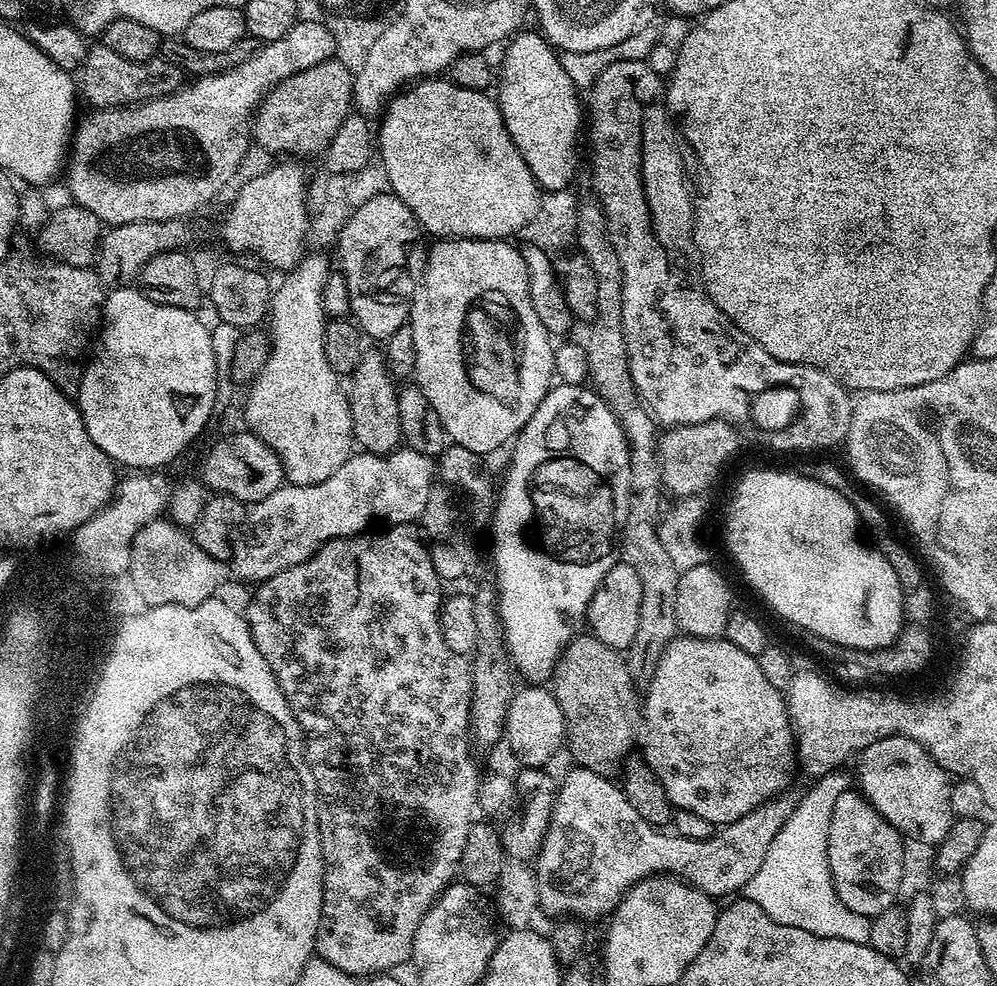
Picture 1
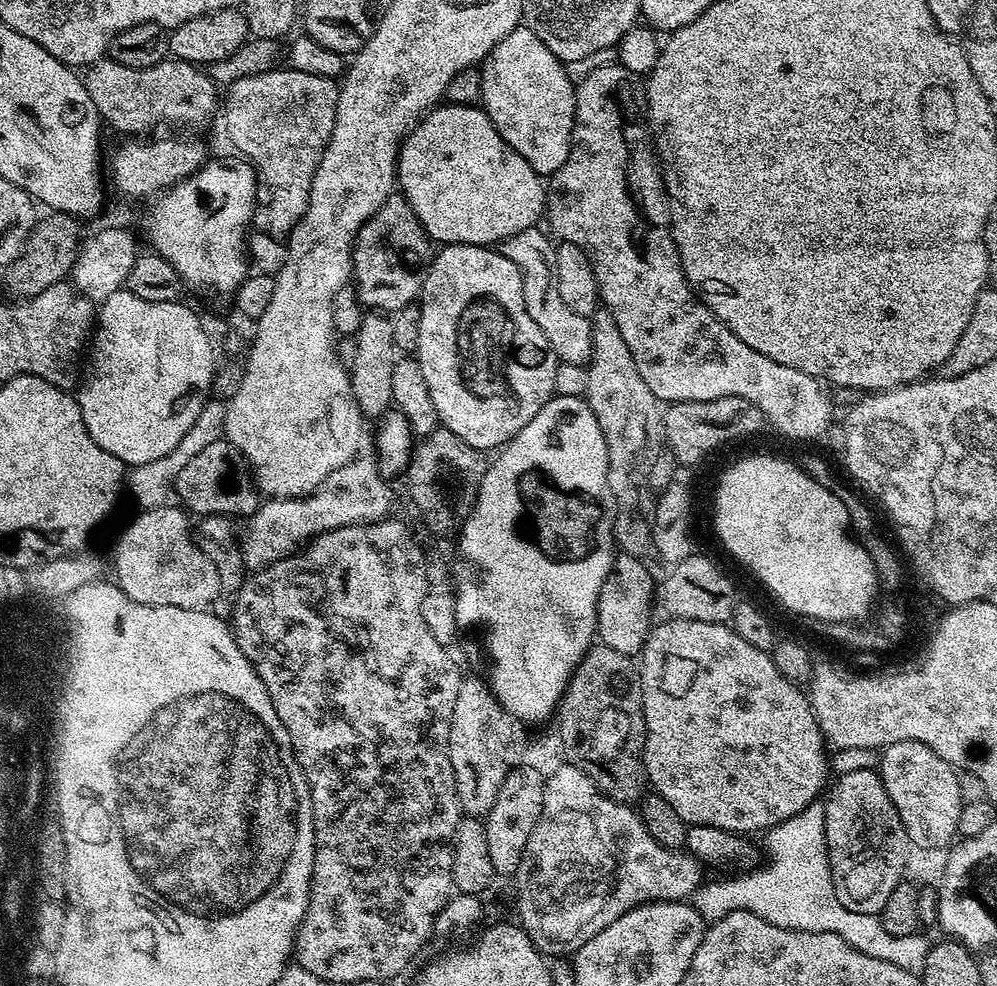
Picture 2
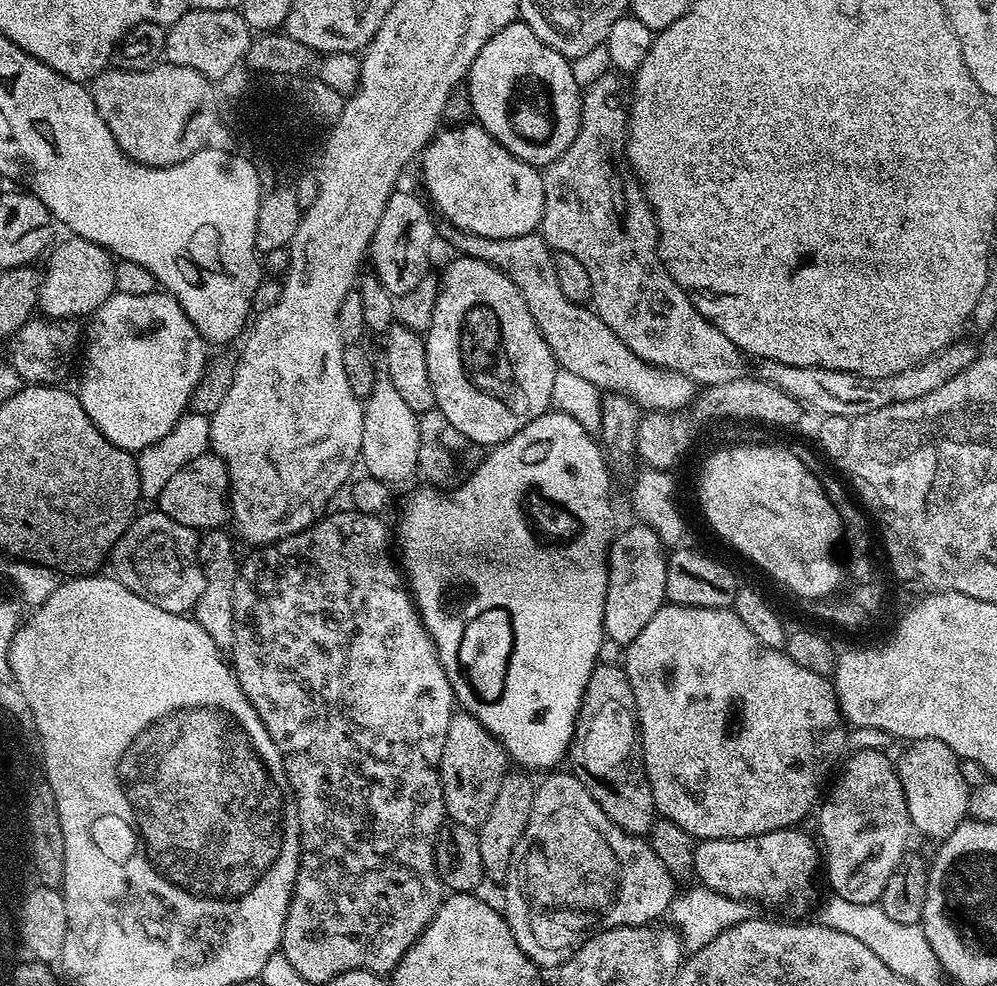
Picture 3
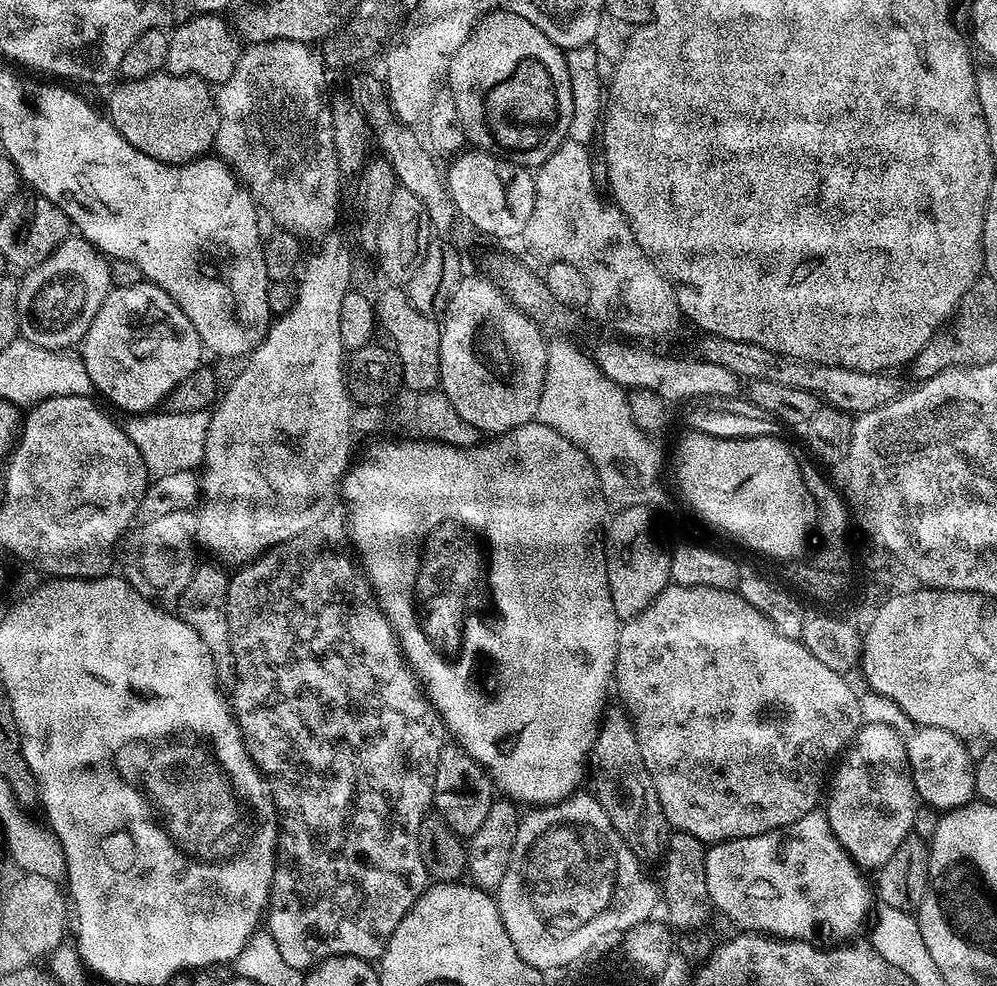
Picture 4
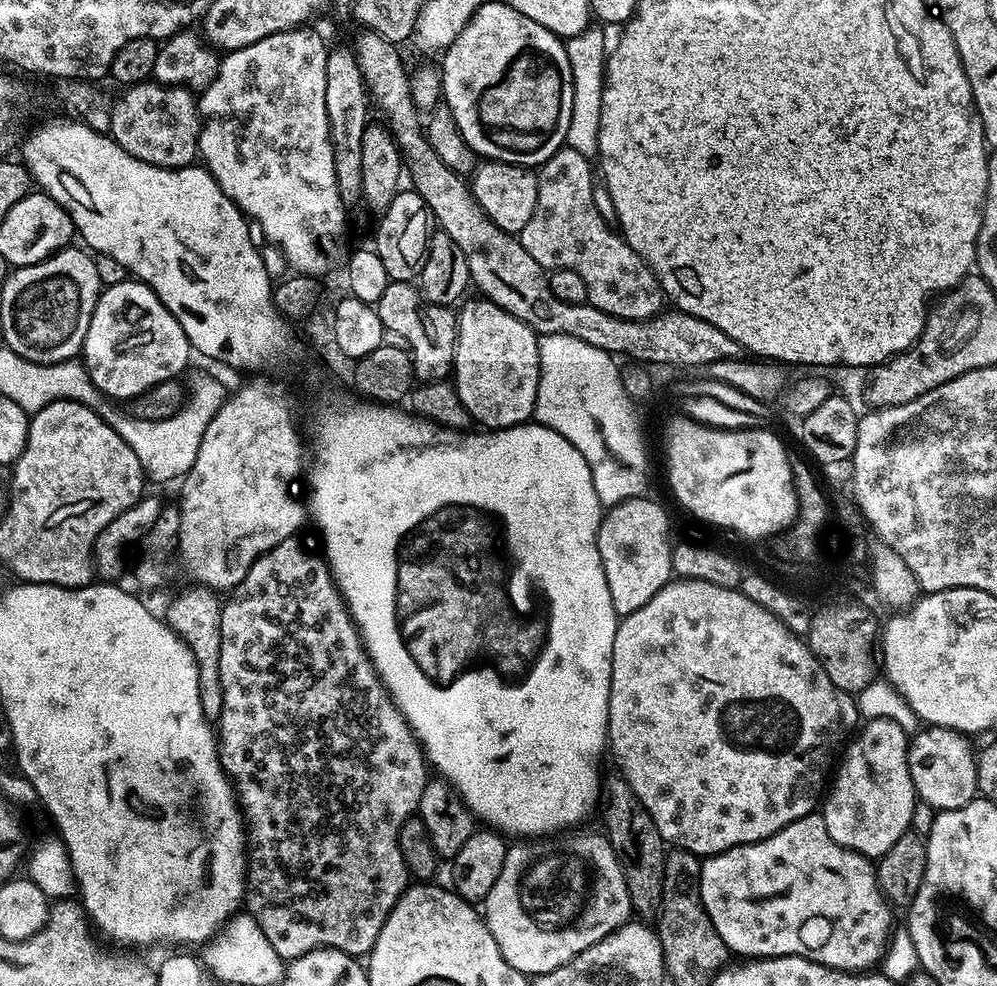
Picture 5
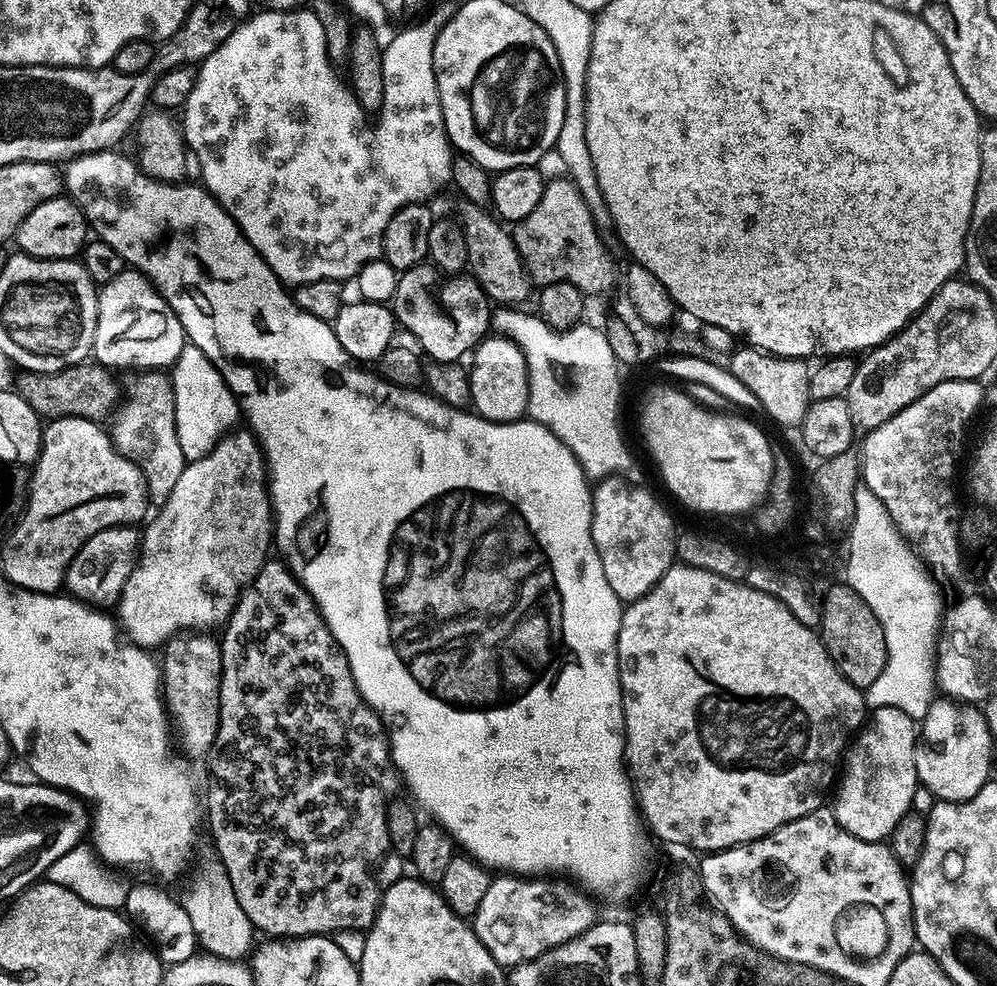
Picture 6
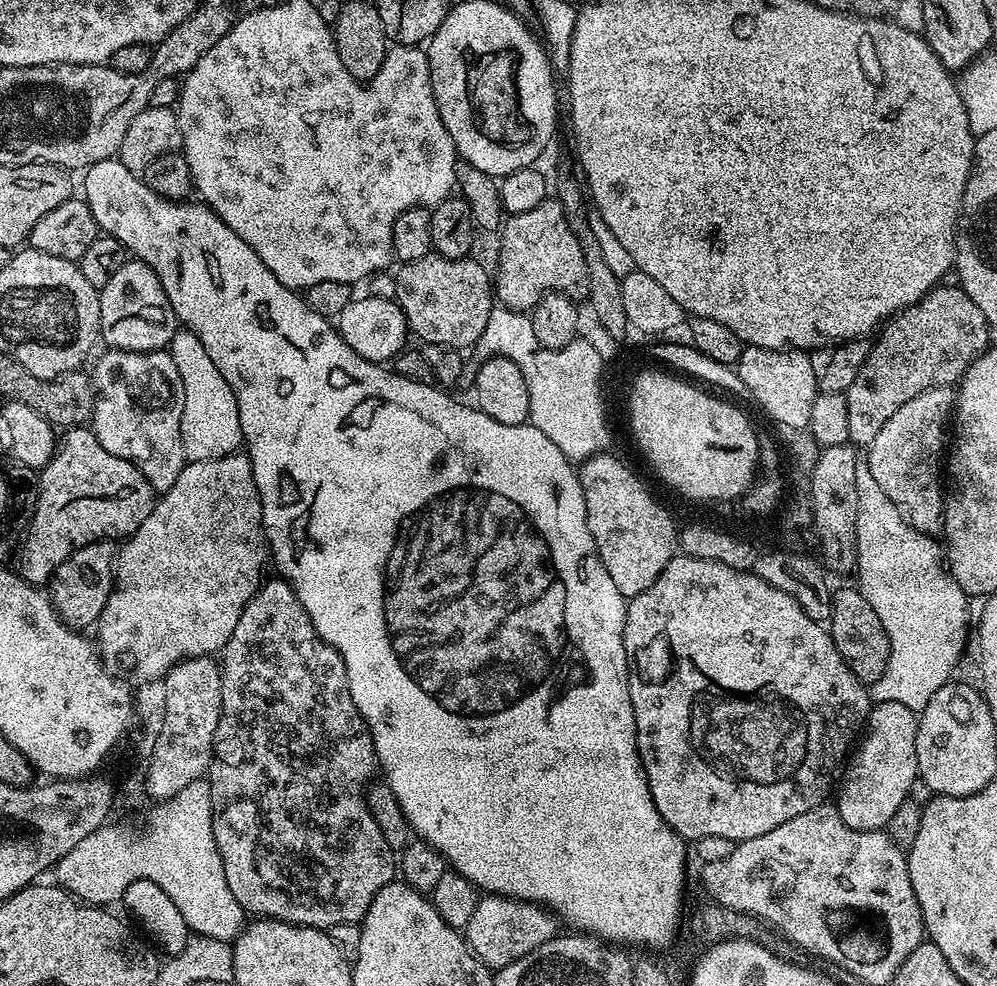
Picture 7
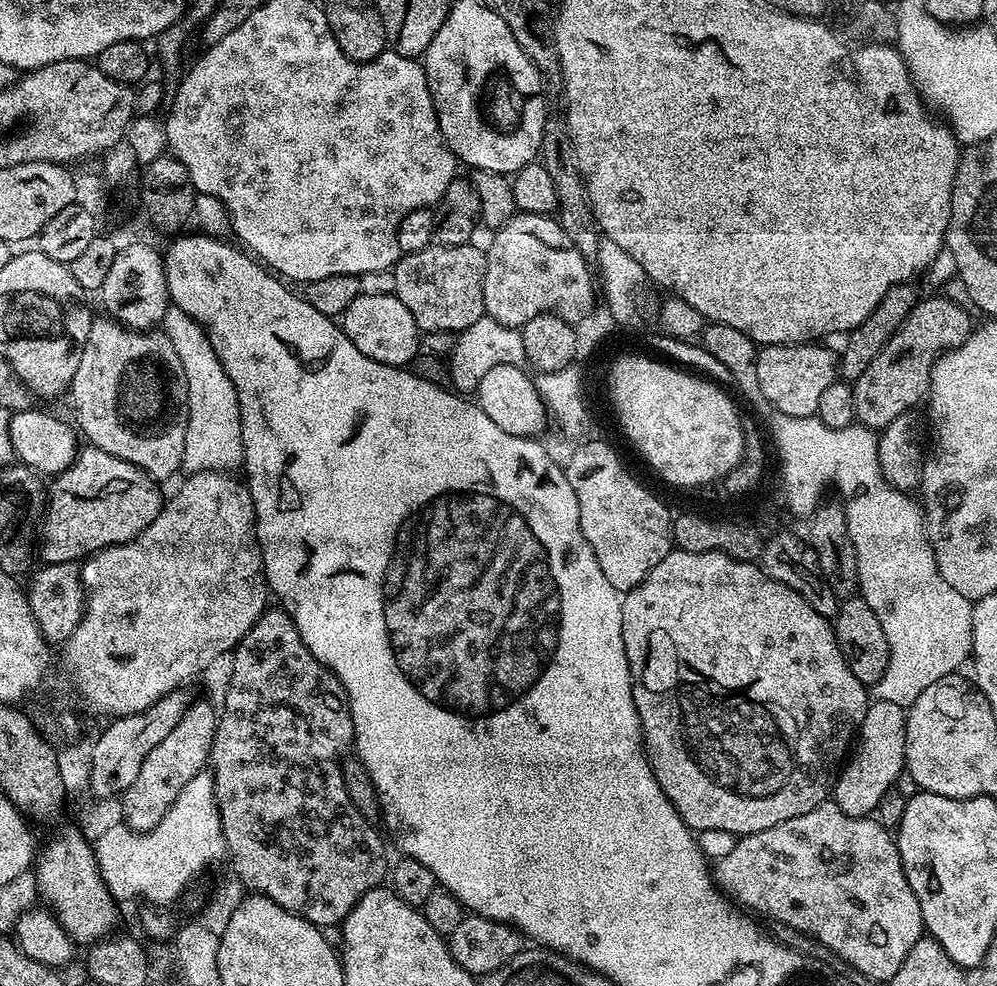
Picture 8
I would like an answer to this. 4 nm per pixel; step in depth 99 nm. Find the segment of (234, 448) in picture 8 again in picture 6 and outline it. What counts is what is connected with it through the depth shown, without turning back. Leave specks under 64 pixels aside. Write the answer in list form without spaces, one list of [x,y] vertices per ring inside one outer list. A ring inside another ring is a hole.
[[[185,343],[170,369],[170,375],[170,383],[174,390],[178,446],[182,448],[185,461],[191,462],[210,454],[216,441],[237,427],[236,419],[239,421],[242,413],[236,395],[232,393],[230,386],[226,386],[214,362],[210,362],[210,358],[206,358],[206,354],[198,350],[198,346]]]

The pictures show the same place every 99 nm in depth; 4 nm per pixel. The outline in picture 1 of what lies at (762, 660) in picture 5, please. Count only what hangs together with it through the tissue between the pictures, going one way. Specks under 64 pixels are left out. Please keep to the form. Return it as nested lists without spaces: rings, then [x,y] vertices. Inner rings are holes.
[[[677,635],[676,639],[668,643],[666,649],[656,663],[656,669],[650,674],[652,682],[648,686],[647,692],[642,698],[642,755],[654,774],[658,776],[658,781],[665,787],[673,809],[681,808],[690,810],[690,814],[698,814],[701,818],[706,818],[713,826],[723,826],[733,824],[738,818],[750,814],[758,806],[762,806],[767,800],[772,800],[775,796],[787,793],[788,783],[792,780],[792,775],[798,772],[798,757],[796,754],[796,733],[792,731],[792,720],[788,716],[788,701],[785,693],[781,689],[770,686],[770,681],[766,679],[766,674],[762,674],[762,666],[759,659],[746,650],[738,650],[734,642],[717,638],[707,640],[697,636]]]

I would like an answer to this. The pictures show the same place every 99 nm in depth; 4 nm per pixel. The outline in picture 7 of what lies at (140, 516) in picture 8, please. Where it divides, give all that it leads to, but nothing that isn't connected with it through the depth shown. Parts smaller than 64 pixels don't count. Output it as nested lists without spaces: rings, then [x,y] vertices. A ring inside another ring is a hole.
[[[73,426],[59,437],[52,461],[38,476],[36,509],[18,548],[19,575],[33,586],[47,585],[56,568],[95,540],[119,541],[135,534],[152,512],[154,493],[128,460],[102,450],[88,426]]]

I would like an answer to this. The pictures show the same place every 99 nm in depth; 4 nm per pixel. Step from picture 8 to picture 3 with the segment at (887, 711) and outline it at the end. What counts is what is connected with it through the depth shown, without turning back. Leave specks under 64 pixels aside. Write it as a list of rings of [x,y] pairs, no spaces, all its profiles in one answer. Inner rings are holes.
[[[862,750],[847,760],[839,769],[840,777],[839,772],[835,777],[836,785],[834,780],[819,805],[818,840],[826,853],[826,864],[828,860],[828,880],[836,891],[833,893],[847,904],[872,906],[879,901],[882,890],[886,890],[894,866],[909,851],[908,832],[913,831],[913,826],[893,759],[891,762],[876,750]]]

